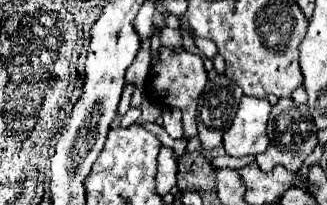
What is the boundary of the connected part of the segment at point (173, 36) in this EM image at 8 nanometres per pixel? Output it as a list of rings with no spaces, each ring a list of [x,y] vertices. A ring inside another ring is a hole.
[[[164,28],[160,34],[160,40],[162,40],[162,46],[172,46],[172,48],[182,46],[182,34],[180,30],[174,30],[174,28]]]

